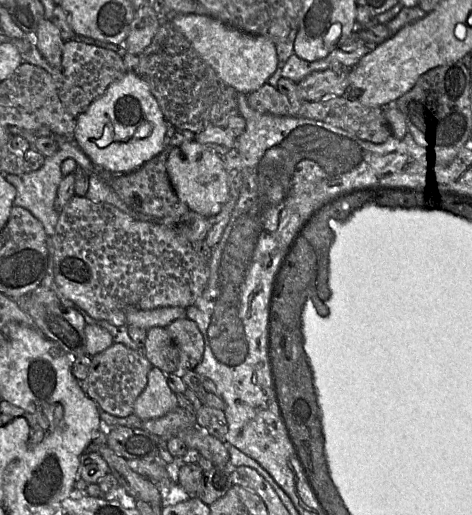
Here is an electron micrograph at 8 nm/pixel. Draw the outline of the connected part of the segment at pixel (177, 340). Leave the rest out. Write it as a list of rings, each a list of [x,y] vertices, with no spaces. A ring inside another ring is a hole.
[[[187,317],[172,321],[167,327],[174,345],[179,352],[179,361],[174,374],[182,377],[188,370],[193,370],[201,361],[204,352],[204,339],[197,324]]]

